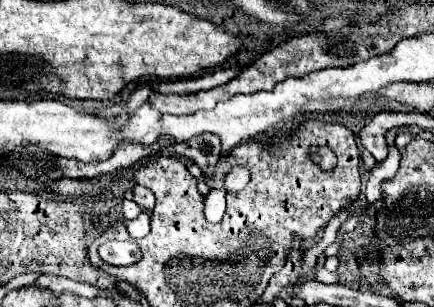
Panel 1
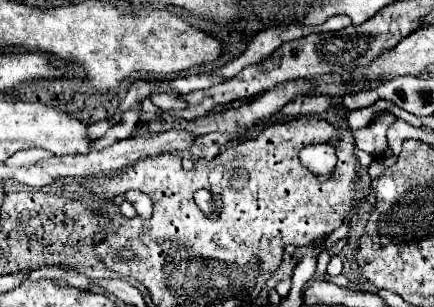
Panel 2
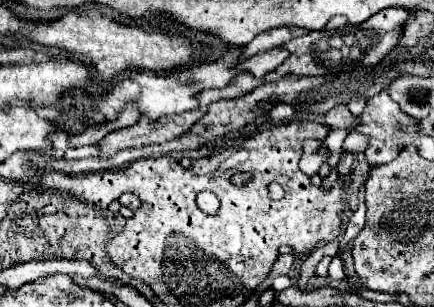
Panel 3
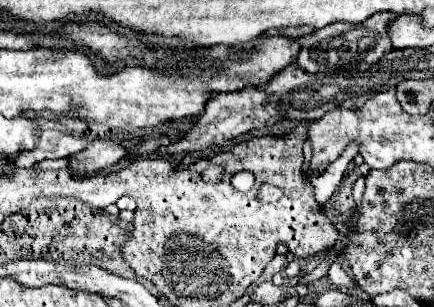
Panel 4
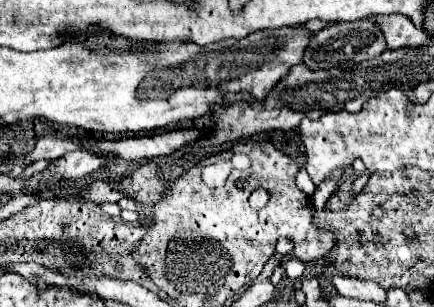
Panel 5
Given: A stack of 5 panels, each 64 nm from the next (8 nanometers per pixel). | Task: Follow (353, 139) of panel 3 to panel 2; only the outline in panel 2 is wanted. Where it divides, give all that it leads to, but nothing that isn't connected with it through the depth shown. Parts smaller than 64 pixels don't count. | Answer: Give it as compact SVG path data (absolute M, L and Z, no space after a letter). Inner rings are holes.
M388 116L388 120L376 120L376 124L370 124L366 128L354 130L352 138L354 138L354 146L358 150L368 150L368 154L372 152L382 152L386 146L386 128L396 120L396 116Z

